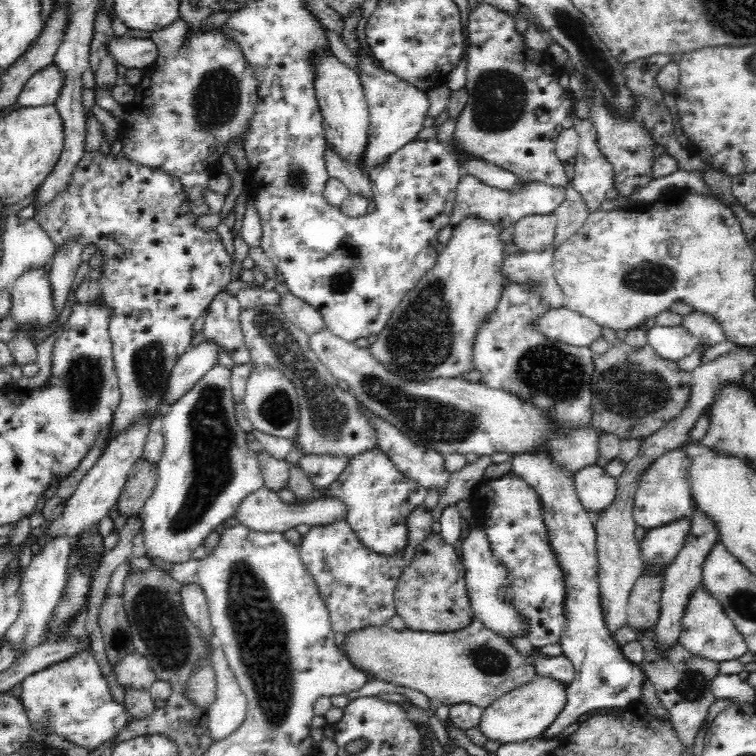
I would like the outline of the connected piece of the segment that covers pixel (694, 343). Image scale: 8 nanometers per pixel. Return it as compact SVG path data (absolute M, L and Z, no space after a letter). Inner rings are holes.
M660 326L646 328L647 344L650 345L658 356L678 362L681 358L692 354L700 342L680 326Z

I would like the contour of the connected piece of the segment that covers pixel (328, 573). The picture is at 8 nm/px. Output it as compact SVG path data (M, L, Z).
M425 506L408 516L408 544L406 550L396 555L378 555L370 552L354 535L350 526L339 521L330 525L310 527L298 546L301 563L313 577L320 595L325 599L334 635L350 634L366 627L385 626L397 615L394 602L396 585L402 572L415 559L418 545L432 535L432 514Z

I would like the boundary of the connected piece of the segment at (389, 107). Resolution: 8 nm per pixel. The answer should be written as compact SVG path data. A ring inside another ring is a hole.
M358 32L356 36L361 49L360 53L355 55L358 74L369 106L369 133L360 168L362 173L369 176L369 172L374 167L386 162L394 152L398 152L406 144L415 141L415 136L422 130L422 123L427 117L428 98L426 93L401 80L398 76L376 67L373 58L362 47L362 37L358 36Z

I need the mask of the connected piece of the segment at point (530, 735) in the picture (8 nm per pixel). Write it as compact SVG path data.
M538 674L532 682L515 687L483 709L478 729L486 736L486 740L498 745L539 738L566 704L565 686L562 684L558 679Z

